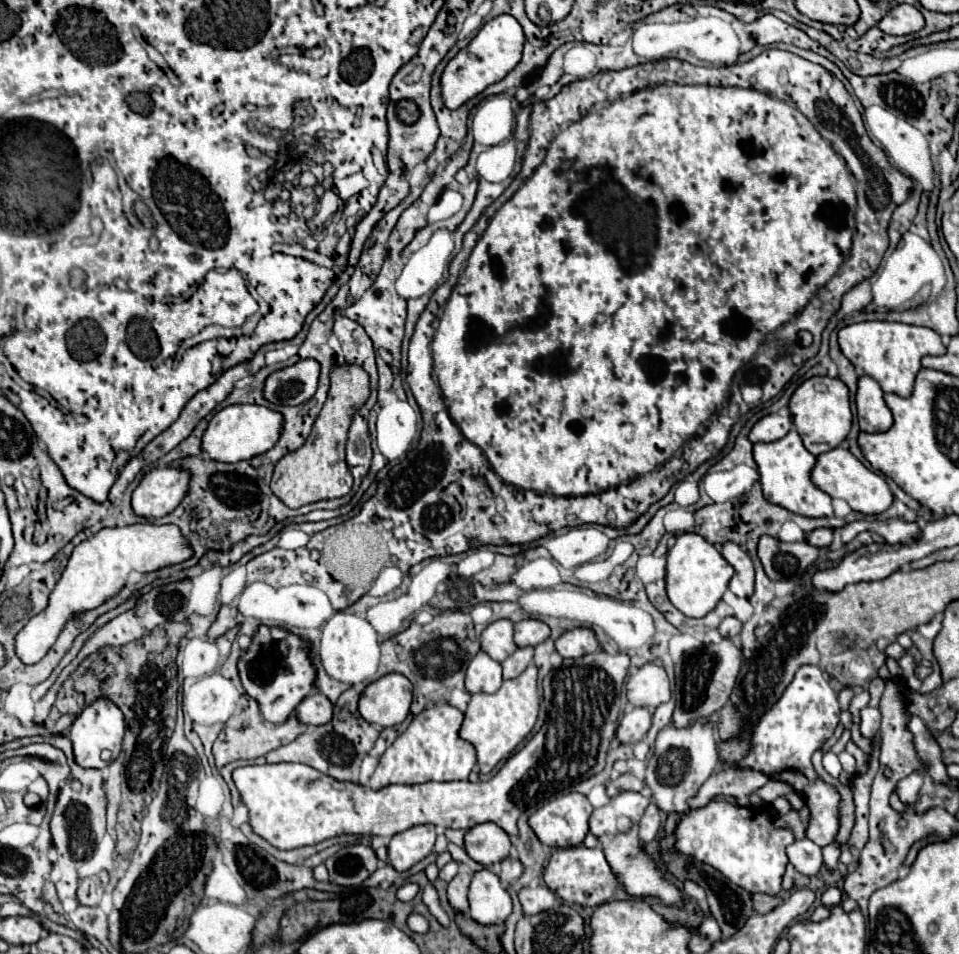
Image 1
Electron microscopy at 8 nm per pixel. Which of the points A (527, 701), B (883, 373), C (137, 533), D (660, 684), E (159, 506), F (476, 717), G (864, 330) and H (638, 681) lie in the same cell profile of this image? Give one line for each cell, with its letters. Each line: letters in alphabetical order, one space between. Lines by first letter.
A F
B G
C
D H
E

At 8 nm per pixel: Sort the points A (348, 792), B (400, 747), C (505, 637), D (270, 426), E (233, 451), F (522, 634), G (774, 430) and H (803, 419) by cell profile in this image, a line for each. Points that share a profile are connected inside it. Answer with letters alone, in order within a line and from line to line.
A
B
C
D E
F
G
H

